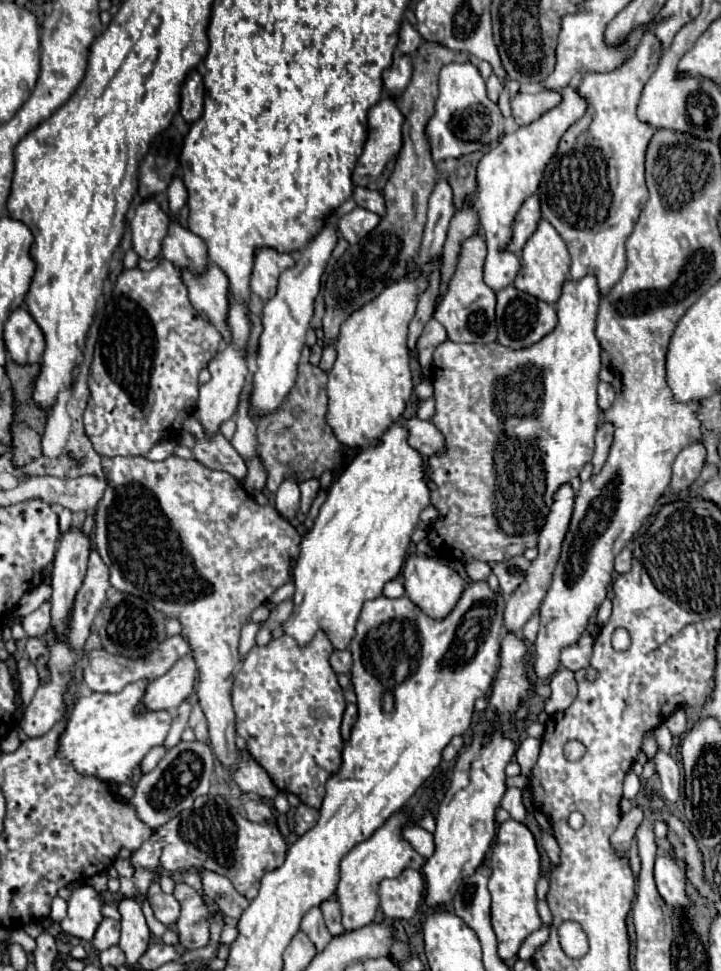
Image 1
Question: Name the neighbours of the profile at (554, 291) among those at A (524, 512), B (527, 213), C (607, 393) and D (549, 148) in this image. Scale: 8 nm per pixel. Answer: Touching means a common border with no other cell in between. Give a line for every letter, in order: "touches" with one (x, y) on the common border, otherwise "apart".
A: touches (561, 291)
B: touches (530, 235)
C: apart
D: touches (520, 269)

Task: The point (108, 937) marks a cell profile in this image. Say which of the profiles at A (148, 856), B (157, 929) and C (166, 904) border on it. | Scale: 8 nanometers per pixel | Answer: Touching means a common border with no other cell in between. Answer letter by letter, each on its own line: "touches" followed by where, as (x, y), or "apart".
A: apart
B: apart
C: apart

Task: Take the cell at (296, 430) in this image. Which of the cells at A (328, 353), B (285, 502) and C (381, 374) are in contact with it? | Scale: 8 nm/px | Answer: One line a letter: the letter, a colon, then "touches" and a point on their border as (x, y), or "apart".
A: touches (321, 369)
B: touches (283, 482)
C: touches (326, 412)

